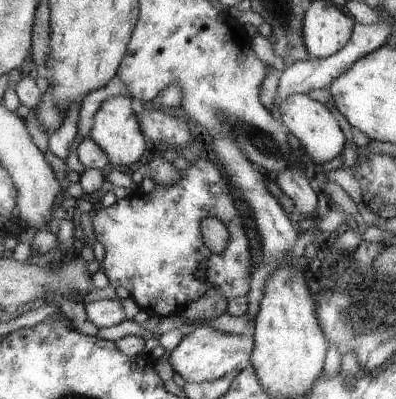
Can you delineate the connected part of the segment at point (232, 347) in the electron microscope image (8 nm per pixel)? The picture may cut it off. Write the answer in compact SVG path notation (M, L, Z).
M203 325L191 334L184 335L171 352L168 362L172 365L174 374L181 377L185 383L201 383L231 376L233 372L248 367L252 364L253 350L255 350L254 336L229 334Z

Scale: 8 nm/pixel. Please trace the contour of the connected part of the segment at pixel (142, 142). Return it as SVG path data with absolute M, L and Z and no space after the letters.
M115 95L109 96L96 110L94 114L90 137L97 143L105 154L109 156L111 165L116 166L133 166L143 158L147 152L147 137L144 135L144 129L141 126L141 120L137 118L135 108L135 99L133 96Z

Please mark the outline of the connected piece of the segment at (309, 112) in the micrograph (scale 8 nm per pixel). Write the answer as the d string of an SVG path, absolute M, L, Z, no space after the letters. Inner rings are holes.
M309 93L293 94L283 100L281 104L281 119L283 124L300 140L302 150L306 152L312 163L325 164L331 162L345 150L347 138L335 120L333 112L321 101L313 100Z

